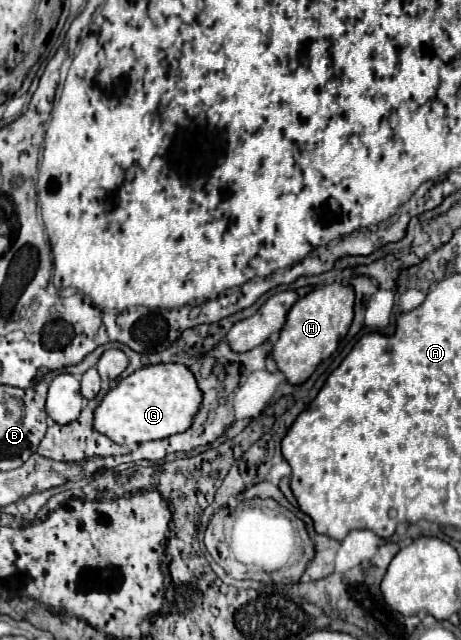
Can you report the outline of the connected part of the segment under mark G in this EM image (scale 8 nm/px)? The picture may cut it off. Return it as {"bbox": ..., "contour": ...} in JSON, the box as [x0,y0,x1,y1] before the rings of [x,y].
{"bbox":[93,364,201,444],"contour":[[[155,364],[155,366],[143,366],[135,370],[133,374],[121,378],[121,382],[111,388],[101,404],[95,408],[93,428],[105,436],[109,436],[117,444],[137,444],[145,440],[157,440],[167,438],[171,434],[185,432],[191,426],[191,420],[201,404],[201,390],[197,388],[197,382],[187,366],[183,364]]]}

